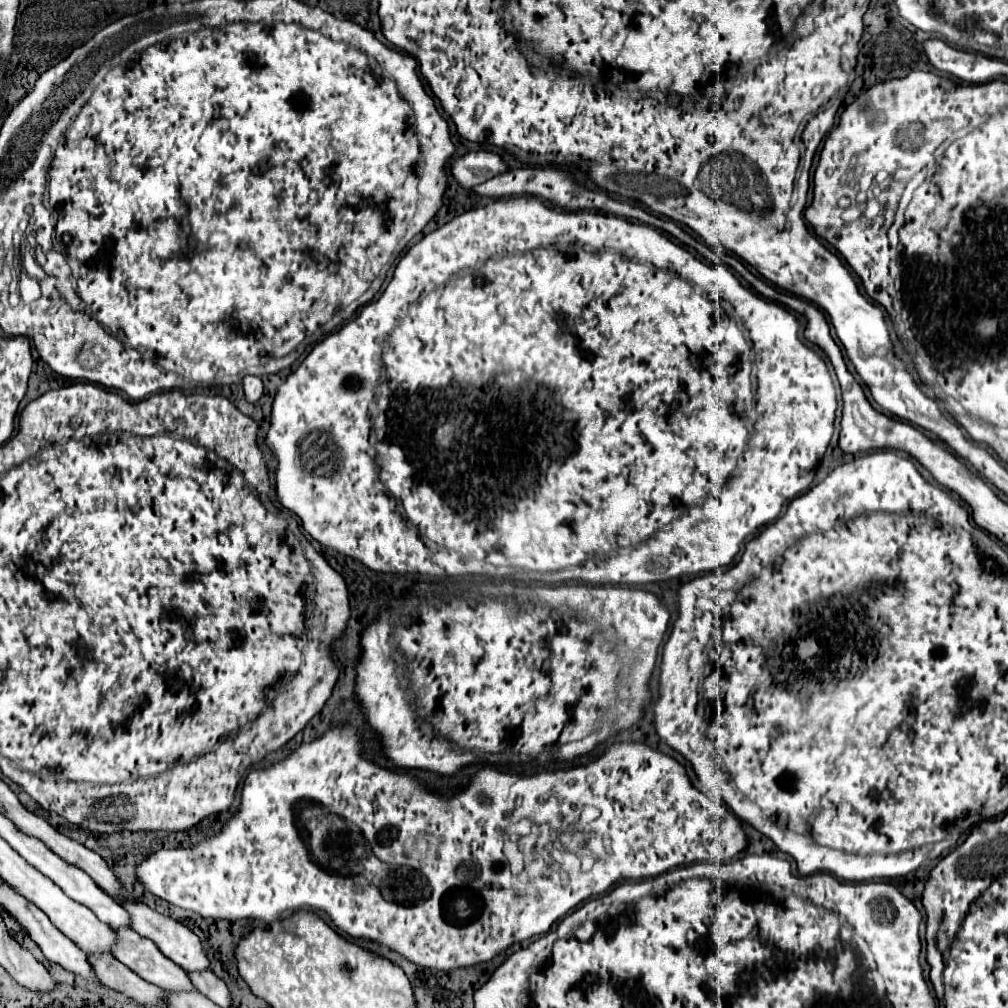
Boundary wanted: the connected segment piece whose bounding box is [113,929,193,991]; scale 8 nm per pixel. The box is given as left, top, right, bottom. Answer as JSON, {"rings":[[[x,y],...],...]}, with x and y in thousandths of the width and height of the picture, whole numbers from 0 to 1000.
{"rings":[[[112,922],[116,926],[116,953],[128,957],[132,965],[144,969],[144,973],[152,977],[160,977],[166,983],[189,983],[191,977],[186,965],[158,945],[156,938],[148,932],[140,932],[132,922]]]}

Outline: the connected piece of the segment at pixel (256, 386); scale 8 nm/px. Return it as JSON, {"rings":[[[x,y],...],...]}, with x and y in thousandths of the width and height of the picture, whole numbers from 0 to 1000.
{"rings":[[[245,372],[241,376],[241,386],[243,386],[243,394],[247,400],[255,400],[257,394],[261,392],[261,378],[257,374],[251,374],[251,372]]]}

